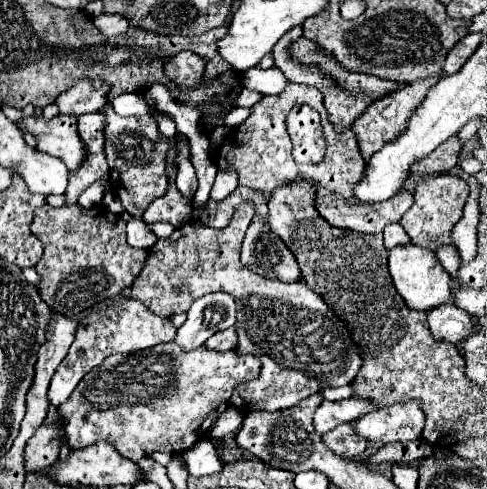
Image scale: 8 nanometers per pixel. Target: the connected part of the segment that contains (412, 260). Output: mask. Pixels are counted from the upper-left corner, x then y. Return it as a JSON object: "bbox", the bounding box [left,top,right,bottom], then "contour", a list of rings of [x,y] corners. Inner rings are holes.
{"bbox":[389,245,451,311],"contour":[[[405,245],[395,247],[389,251],[389,273],[393,279],[393,285],[397,293],[405,299],[409,309],[417,311],[431,311],[451,297],[451,275],[441,267],[441,263],[435,259],[435,253],[429,249],[423,249],[419,245]]]}

